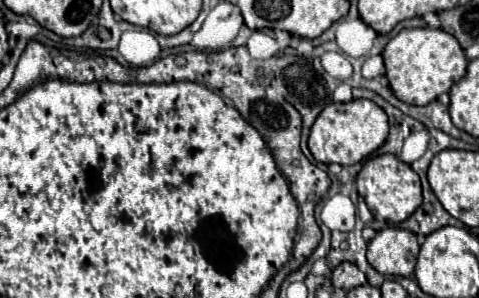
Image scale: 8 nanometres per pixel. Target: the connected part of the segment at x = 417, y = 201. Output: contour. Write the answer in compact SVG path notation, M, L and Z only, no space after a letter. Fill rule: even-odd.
M381 154L381 156L369 158L363 164L361 172L357 174L357 190L359 190L359 196L365 200L365 204L369 206L369 210L389 224L399 224L407 220L423 202L419 176L411 170L409 164L401 162L393 154Z

